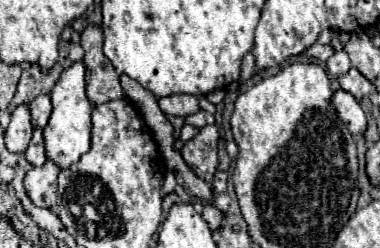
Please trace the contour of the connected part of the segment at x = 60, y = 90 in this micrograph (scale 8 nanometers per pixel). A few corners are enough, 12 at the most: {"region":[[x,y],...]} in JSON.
{"region":[[82,62],[50,92],[46,152],[68,168],[90,150],[92,104]]}

